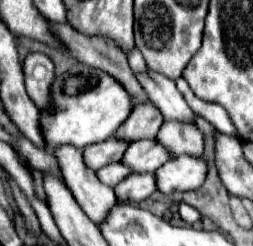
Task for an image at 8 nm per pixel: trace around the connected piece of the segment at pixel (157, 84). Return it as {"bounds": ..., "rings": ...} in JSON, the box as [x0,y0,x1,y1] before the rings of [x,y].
{"bounds":[136,70,194,122],"rings":[[[144,70],[136,74],[144,92],[148,92],[148,100],[152,100],[164,114],[166,120],[180,120],[180,122],[194,122],[194,112],[188,108],[186,100],[180,96],[174,80],[160,76],[154,70]]]}

